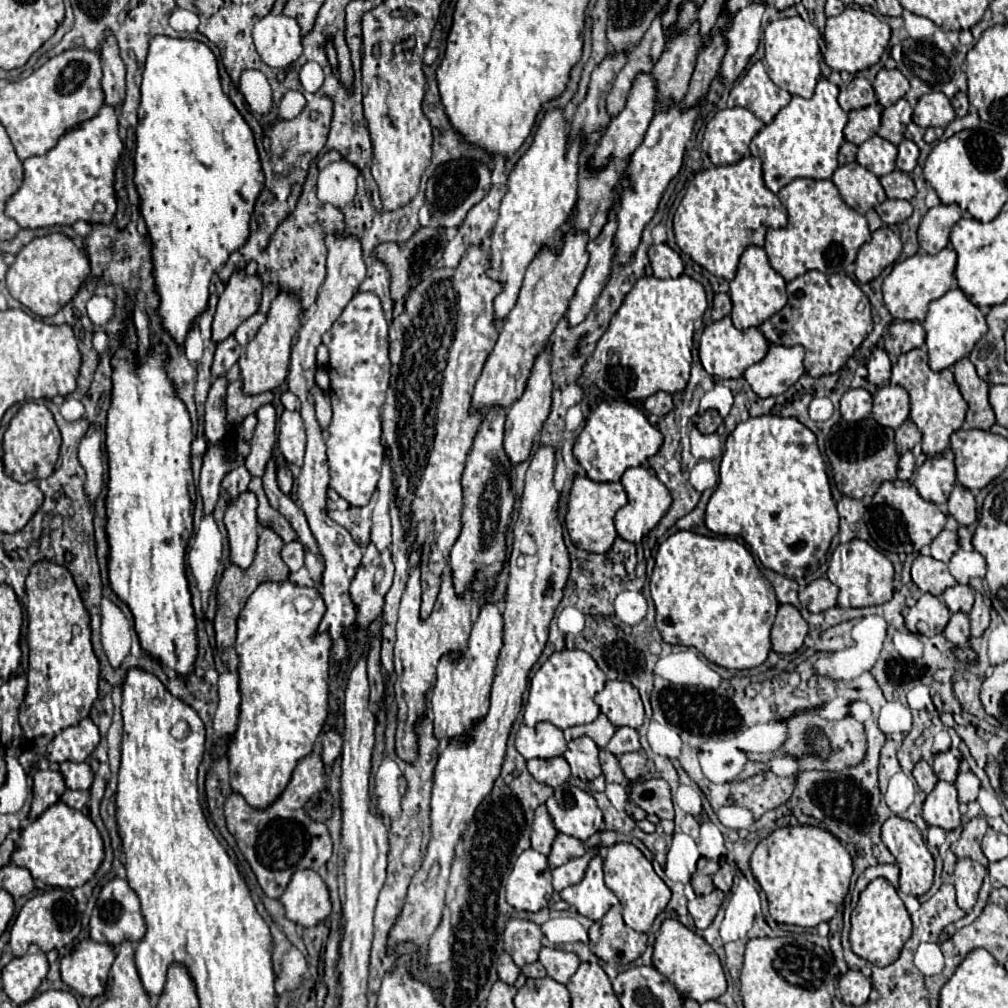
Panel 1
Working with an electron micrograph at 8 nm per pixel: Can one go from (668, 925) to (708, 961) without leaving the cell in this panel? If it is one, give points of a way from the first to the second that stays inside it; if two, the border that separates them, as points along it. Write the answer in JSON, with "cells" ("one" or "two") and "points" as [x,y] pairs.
{"cells":"one","points":[[690,940]]}

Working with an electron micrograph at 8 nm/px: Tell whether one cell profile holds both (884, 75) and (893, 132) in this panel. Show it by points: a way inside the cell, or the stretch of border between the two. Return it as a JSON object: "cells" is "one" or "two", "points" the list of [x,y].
{"cells":"two","points":[[884,107],[892,106],[893,104],[895,104],[895,102],[898,102],[899,100],[901,100],[901,98],[905,97]]}

